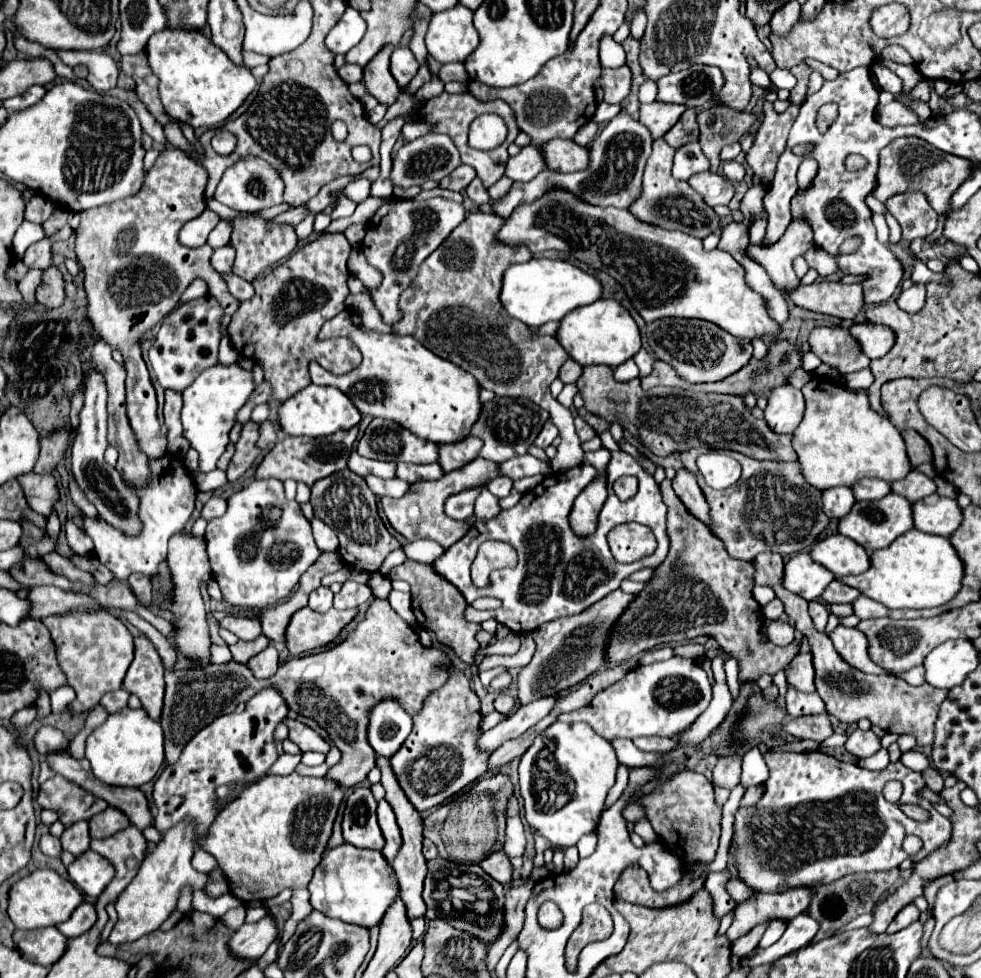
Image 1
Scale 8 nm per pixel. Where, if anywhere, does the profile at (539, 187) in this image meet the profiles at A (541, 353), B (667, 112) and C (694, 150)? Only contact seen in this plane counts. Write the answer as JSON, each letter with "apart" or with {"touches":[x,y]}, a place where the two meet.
{"A":{"touches":[500,216]},"B":{"touches":[647,129]},"C":"apart"}

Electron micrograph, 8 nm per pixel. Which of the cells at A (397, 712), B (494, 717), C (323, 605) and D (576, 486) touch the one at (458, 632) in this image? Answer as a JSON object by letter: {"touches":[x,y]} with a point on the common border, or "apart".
{"A":"apart","B":"apart","C":"apart","D":{"touches":[460,594]}}

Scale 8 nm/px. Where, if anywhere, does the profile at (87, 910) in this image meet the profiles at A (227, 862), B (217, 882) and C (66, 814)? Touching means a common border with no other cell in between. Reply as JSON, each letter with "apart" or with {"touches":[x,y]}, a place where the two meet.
{"A":"apart","B":"apart","C":"apart"}

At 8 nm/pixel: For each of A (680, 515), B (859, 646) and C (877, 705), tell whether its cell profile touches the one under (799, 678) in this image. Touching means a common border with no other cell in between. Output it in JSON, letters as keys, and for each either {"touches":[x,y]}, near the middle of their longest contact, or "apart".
{"A":{"touches":[791,660]},"B":"apart","C":{"touches":[813,671]}}

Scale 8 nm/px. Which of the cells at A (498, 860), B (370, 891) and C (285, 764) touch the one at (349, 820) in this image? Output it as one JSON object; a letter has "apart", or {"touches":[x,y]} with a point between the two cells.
{"A":"apart","B":{"touches":[362,847]},"C":"apart"}

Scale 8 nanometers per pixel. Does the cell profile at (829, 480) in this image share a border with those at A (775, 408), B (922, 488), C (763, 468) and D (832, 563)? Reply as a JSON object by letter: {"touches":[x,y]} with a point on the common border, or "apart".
{"A":{"touches":[803,412]},"B":{"touches":[902,477]},"C":{"touches":[806,479]},"D":"apart"}

